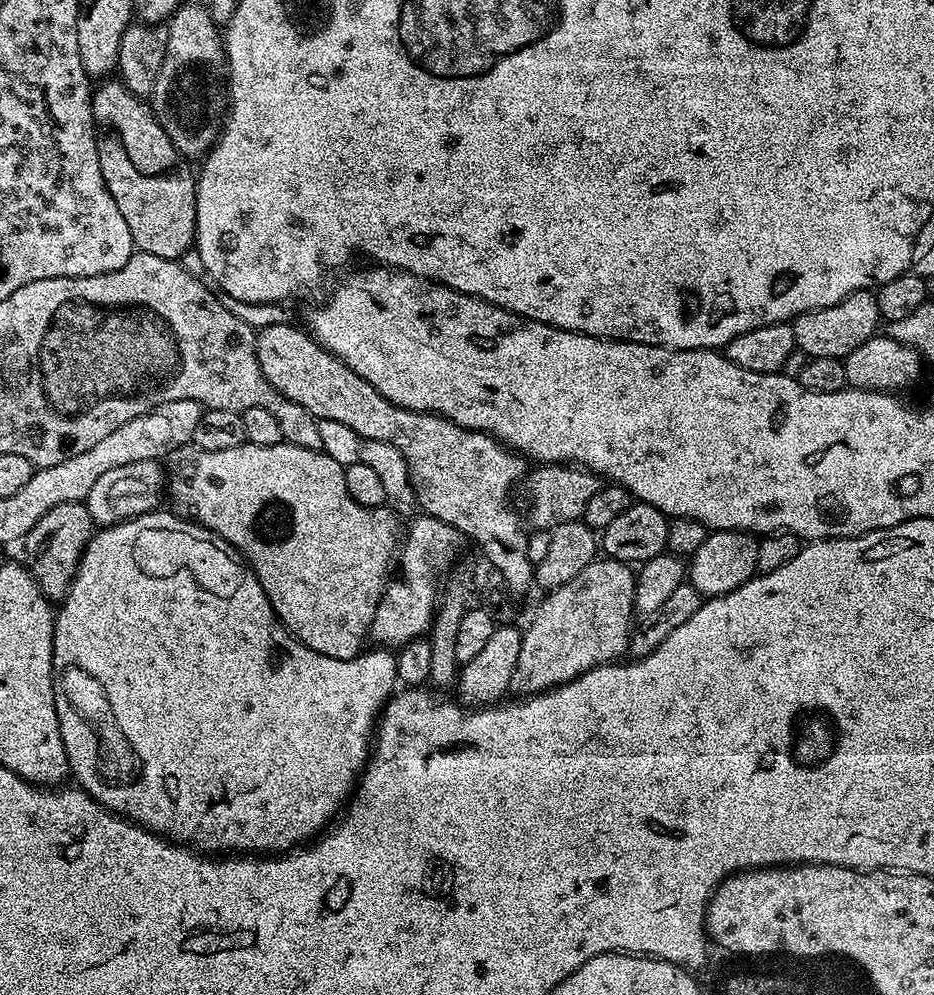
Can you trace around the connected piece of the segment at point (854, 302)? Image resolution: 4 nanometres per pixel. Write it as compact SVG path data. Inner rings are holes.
M868 290L850 294L834 306L803 312L791 321L797 349L801 353L804 351L805 357L817 356L839 360L843 360L845 356L858 350L858 346L862 346L862 342L866 342L871 336L877 335L879 328L876 327L881 327L881 324L878 302L875 295Z

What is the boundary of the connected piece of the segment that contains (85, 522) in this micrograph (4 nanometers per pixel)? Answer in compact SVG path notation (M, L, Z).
M66 502L62 506L54 506L54 510L46 510L46 514L34 522L24 537L22 547L28 555L26 567L49 602L60 602L67 596L80 559L84 557L86 546L92 541L93 535L94 523L87 505L84 502Z

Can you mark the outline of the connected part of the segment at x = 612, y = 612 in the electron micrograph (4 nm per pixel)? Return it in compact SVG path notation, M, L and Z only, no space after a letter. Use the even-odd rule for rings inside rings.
M597 558L581 570L575 578L570 578L566 586L548 592L545 600L536 608L532 621L522 632L522 650L518 650L518 662L514 666L514 678L510 678L510 689L517 697L536 696L539 692L549 692L560 684L577 680L583 672L597 668L599 664L610 664L621 659L628 652L628 642L634 631L634 586L636 572L621 560Z

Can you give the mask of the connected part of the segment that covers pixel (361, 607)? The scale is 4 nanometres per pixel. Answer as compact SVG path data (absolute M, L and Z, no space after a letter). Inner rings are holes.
M245 442L230 450L214 450L213 452L201 452L195 446L185 446L174 449L166 458L166 500L172 503L171 511L182 520L191 520L204 528L209 528L211 532L218 534L221 540L232 545L233 549L242 557L243 563L247 564L258 578L274 614L283 622L285 628L297 640L310 646L310 650L318 650L318 654L326 654L326 658L338 658L339 660L349 660L359 656L365 647L364 636L366 640L380 595L383 594L386 581L390 576L388 563L391 562L392 556L394 560L398 552L398 545L402 540L402 524L400 528L400 520L395 516L397 513L388 506L371 508L354 502L354 498L350 498L350 490L346 490L344 470L342 465L334 462L334 458L330 458L325 452L302 450L302 446L294 446L287 442L278 446L254 446Z

